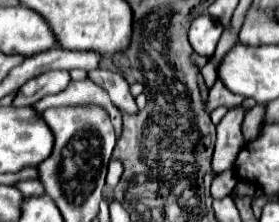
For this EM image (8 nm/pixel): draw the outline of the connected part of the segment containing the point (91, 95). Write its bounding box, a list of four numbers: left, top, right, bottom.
[36,79,122,137]

